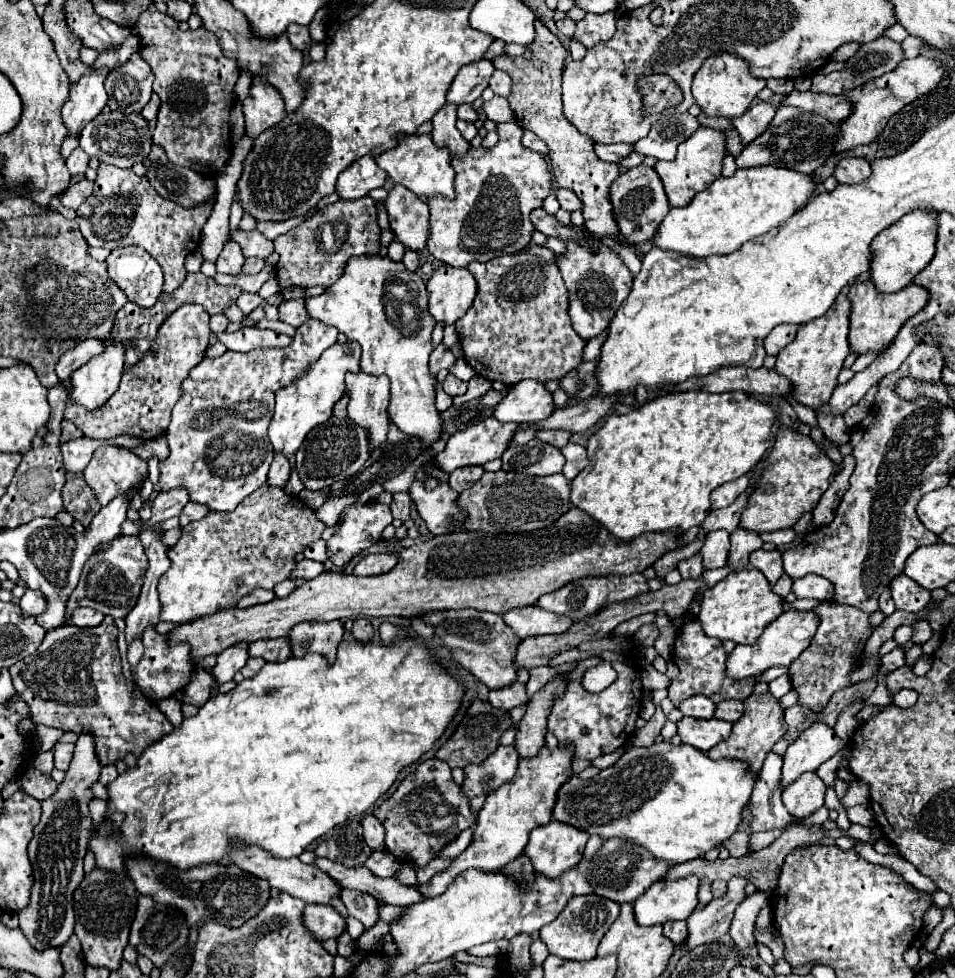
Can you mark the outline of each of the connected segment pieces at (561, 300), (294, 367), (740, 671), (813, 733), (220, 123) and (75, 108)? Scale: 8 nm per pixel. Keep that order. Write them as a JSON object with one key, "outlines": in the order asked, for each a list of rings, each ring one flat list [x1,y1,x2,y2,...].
{"outlines":[[[532,242,516,254,500,256,486,264,474,262,468,270,478,282,478,294,470,310,460,320,456,320,456,330,460,346,464,350,464,358,478,376,506,384,534,378,544,384,548,380,560,380,566,372,570,372,570,368,576,368,582,362,586,340,580,338,572,328,568,316,568,290,556,266,556,254,550,248,536,246]],[[308,320,296,330,290,348,260,348,246,354,228,350,218,358,204,358,182,382,184,394,172,410,172,420,166,430,170,456,160,462,160,488,170,490,176,486,184,486,188,488,192,502,204,504,210,510,218,512,234,510,250,492,260,488,266,482,274,454,274,448,270,448,270,440,266,434,274,414,274,394,278,388,290,384,296,376,300,376,306,366,310,366,326,348,330,348,336,342,336,336,336,328,316,320]],[[812,610,782,612,774,622,770,622,764,628,764,632,760,634,760,638,754,644,742,644,742,646,734,648,734,652,728,656,726,674,740,680,740,678,748,678,754,674,762,674,764,670,768,670,772,666,790,666,792,660,796,660,802,654,802,650,806,650,806,646,814,638,816,628,818,628,818,616]],[[814,722,786,750,784,768,782,768,782,786,794,782,802,772,816,770,822,762,832,758,842,748,844,740,838,738,828,724]],[[154,4,140,14,134,30,140,36,140,54,154,72,154,92,162,100,158,110,158,124,154,128,154,144,166,152,174,166,184,166,204,176,216,176,230,158,230,110,234,104,232,92,240,76,236,60,230,60,222,54,218,38,204,26,182,32,178,24,168,14,156,10]],[[92,68,90,74,70,84,70,96,62,106,62,120,70,134,80,134,82,128,108,104,108,94,104,90,106,76,108,68]]]}

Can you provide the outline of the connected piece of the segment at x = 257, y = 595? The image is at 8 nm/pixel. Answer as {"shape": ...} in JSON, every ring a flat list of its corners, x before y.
{"shape":[[256,588,256,590,252,590,250,594,246,594,236,606,240,608,240,606,252,606,252,604,264,604,264,602,270,602,270,600,274,600,276,598,276,594,274,594,274,590,264,590,264,588]]}

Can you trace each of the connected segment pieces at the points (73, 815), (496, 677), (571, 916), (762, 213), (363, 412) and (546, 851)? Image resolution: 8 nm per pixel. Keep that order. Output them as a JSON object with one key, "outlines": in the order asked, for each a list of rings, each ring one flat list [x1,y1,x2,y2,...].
{"outlines":[[[82,734,74,744,74,758,64,782,58,786,54,796,42,802,42,818,34,828,34,838,28,844,34,886,30,890,30,904,18,912,20,920,24,920,24,934,36,950,60,948,74,932,72,894,84,876,82,862,92,830,88,804,94,800,92,784,98,782,100,768,102,766,94,756,92,736]],[[468,608,468,610,450,610,450,612,430,612,430,616,420,616,420,618,426,620,430,626,434,626,436,634,444,640,454,660,460,662,466,670,470,670,490,690,498,690,516,682,518,664,514,662,514,656,520,638,516,638,512,628,504,624,502,616]],[[576,896,560,912,560,916,540,930,542,942,548,946,548,952,564,960,590,960,596,956,596,948,602,936,608,932,612,922,618,918,620,906,600,896]],[[756,166,756,168,738,168,730,178,718,178,710,188,698,192,694,200,686,208,672,208,664,222,658,228,658,236,654,238,654,246,682,252,692,258,706,258,712,254,726,254,738,250,746,240,752,240,770,228,778,226,782,220,790,218,796,210,800,210,808,198,816,190,816,178,808,174,800,174,794,170,778,168,778,166]],[[364,372,348,374,348,418,368,432,368,448,374,452,386,442,390,418,386,404,390,402,390,384,386,376,366,376]],[[552,820,546,826,538,826,530,834,524,852,532,860,536,872,556,878,560,872,572,868,582,858,588,838,590,836,586,832]]]}

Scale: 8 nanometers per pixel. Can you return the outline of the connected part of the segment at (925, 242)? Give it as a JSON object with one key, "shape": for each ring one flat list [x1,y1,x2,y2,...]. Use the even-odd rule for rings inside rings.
{"shape":[[916,208,910,214,902,216,902,220,892,226,886,228,882,234,876,236,874,244,872,244,872,282,876,286,878,292,882,294,892,294,902,290,904,286,908,286,914,276,924,270,930,260,934,258,934,248,936,248,936,232,938,232,938,212,932,210,924,210,924,208]]}

